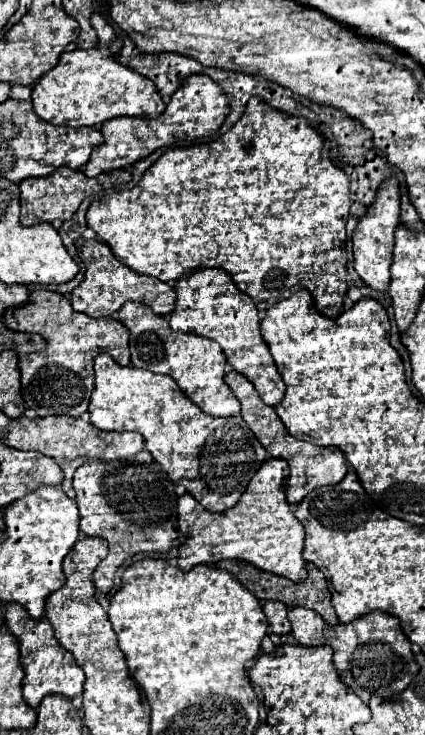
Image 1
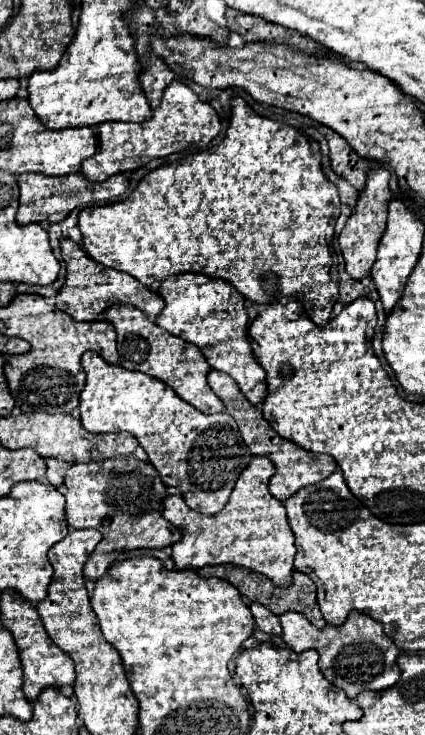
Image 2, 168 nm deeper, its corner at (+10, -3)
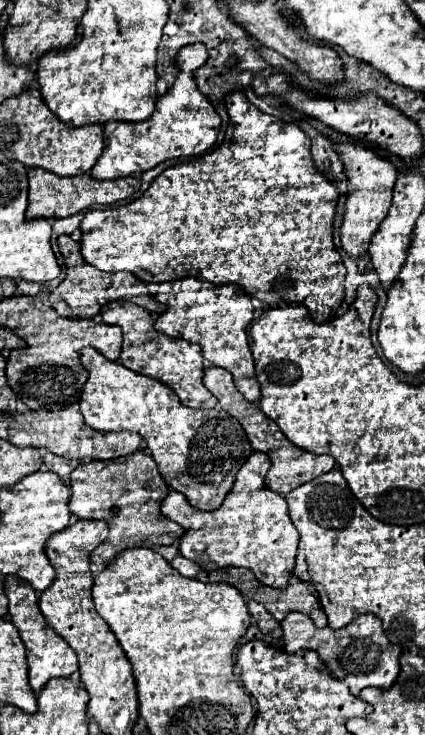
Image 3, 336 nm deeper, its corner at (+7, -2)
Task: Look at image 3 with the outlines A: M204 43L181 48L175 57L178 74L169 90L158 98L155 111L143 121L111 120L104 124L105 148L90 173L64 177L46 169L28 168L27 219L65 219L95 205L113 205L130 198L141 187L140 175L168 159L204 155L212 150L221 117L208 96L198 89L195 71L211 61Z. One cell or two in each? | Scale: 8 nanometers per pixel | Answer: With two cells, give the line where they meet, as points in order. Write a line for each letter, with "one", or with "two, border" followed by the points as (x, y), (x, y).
A: two, border (89, 174), (99, 179), (139, 175)

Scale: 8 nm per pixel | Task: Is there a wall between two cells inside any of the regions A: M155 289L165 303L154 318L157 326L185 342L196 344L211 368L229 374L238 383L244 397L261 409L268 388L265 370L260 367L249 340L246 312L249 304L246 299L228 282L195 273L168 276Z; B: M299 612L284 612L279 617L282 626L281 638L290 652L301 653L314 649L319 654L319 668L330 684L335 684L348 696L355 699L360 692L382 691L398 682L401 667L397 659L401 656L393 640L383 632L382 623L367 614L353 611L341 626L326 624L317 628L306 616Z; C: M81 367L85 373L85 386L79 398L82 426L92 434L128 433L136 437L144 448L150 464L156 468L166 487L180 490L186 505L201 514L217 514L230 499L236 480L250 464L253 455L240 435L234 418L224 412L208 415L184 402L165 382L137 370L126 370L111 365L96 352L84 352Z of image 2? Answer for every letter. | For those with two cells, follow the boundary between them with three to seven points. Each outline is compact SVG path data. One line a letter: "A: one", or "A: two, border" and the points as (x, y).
A: one
B: one
C: one

